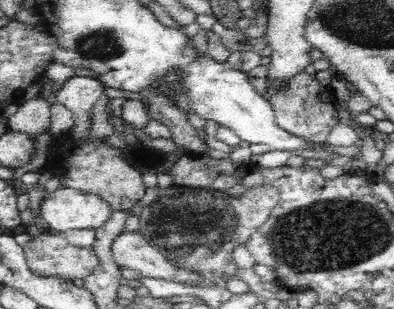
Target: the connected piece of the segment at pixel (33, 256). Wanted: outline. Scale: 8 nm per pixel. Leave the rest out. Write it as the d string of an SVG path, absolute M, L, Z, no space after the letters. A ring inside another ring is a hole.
M52 231L37 232L23 251L28 267L44 277L84 279L100 265L93 247L76 247Z

